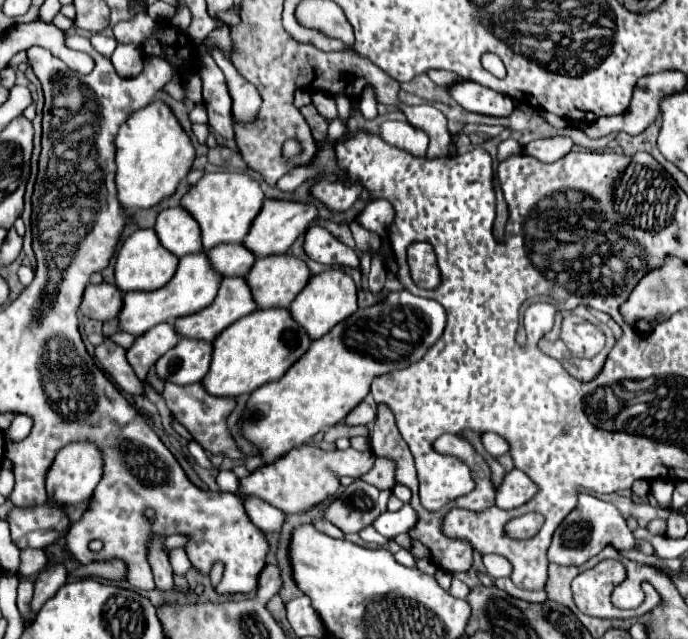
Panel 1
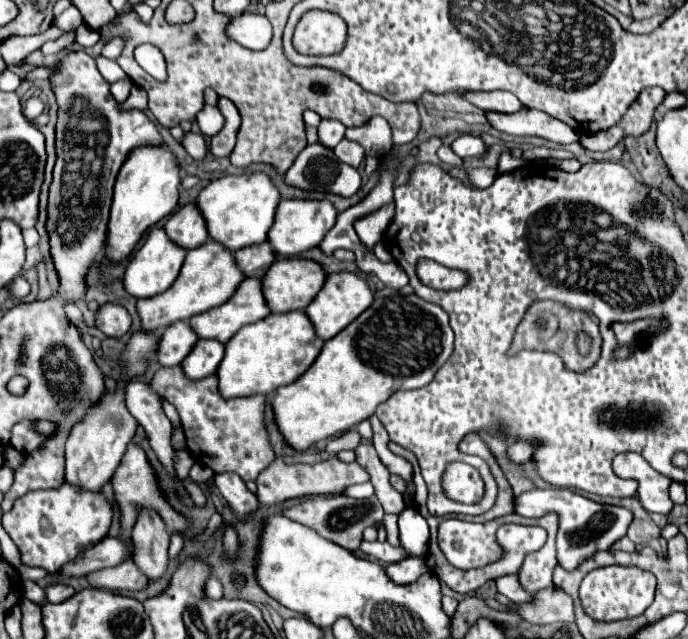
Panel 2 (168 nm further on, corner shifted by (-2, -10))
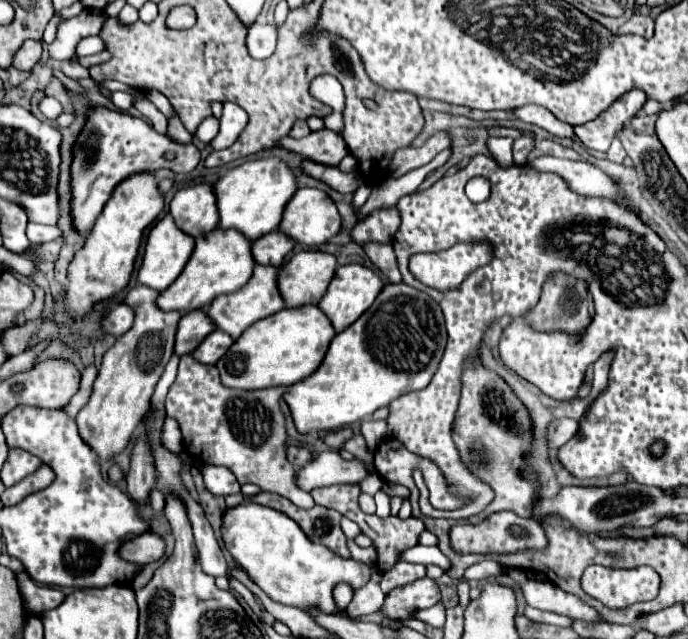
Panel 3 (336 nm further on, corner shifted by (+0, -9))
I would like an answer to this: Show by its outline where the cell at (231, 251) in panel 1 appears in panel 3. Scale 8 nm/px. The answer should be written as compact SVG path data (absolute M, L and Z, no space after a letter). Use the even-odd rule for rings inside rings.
M271 231L263 235L263 239L255 239L255 243L251 245L251 253L259 265L281 267L285 255L293 249L293 245L295 243L281 231Z

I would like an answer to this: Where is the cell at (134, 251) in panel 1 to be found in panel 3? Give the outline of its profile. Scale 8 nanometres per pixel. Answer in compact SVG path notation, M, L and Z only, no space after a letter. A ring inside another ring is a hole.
M165 215L163 219L159 219L155 223L155 227L149 231L149 237L147 237L147 245L145 245L145 255L143 255L143 263L139 267L139 273L137 273L137 281L141 285L147 285L155 291L165 291L175 279L177 275L183 271L189 255L193 253L193 239L189 235L183 235L171 215Z

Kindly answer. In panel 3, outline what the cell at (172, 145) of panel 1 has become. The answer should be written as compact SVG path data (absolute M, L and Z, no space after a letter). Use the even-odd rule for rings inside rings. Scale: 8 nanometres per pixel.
M143 171L139 175L131 175L131 179L123 179L115 187L111 199L107 201L95 227L91 229L91 235L85 239L83 249L69 265L69 287L65 299L67 309L73 315L85 315L95 301L109 299L129 283L143 229L159 217L163 207L165 199L153 173Z

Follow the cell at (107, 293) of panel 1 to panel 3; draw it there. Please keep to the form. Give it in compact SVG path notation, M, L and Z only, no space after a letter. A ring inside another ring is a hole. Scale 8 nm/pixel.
M121 303L121 305L115 305L113 311L103 319L101 329L103 329L105 333L109 333L109 335L119 337L119 335L123 335L127 329L131 329L131 325L133 325L133 309L131 309L129 305Z

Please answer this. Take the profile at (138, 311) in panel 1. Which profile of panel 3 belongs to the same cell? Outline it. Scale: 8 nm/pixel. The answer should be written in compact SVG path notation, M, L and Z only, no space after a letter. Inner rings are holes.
M213 229L211 233L195 239L193 255L189 257L181 275L157 297L157 307L163 311L195 311L211 305L211 301L219 295L229 295L239 291L253 273L253 255L251 243L239 235L239 231L219 231Z

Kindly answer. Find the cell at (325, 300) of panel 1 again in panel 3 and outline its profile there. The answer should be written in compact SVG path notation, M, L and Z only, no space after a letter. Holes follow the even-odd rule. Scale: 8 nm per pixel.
M355 263L343 265L343 267L337 267L335 277L329 283L327 293L319 301L319 309L329 317L335 333L341 333L343 329L347 329L351 323L355 323L371 307L371 303L375 301L375 297L379 295L381 289L383 289L383 281L371 269L355 265Z

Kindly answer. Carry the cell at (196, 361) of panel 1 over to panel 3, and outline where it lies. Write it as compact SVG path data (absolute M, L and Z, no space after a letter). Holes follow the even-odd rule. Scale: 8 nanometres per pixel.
M215 329L203 339L203 343L191 353L191 357L203 365L215 365L225 355L225 351L231 347L231 343L233 339L227 333Z

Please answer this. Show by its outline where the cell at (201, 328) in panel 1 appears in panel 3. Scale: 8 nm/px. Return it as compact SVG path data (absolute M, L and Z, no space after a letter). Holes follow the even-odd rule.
M255 265L251 279L247 281L247 285L243 289L239 289L235 295L223 295L223 299L215 299L215 303L211 303L211 307L207 309L207 315L211 317L211 321L215 323L217 329L225 331L227 335L231 335L233 339L237 339L241 335L243 329L247 329L251 323L269 317L277 311L281 311L285 307L279 291L277 291L277 269L267 267L267 265Z

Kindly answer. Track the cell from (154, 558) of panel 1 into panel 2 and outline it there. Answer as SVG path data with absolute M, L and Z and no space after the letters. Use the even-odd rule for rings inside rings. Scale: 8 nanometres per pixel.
M139 508L137 522L133 526L135 564L149 578L159 578L167 568L169 532L163 518L153 508Z

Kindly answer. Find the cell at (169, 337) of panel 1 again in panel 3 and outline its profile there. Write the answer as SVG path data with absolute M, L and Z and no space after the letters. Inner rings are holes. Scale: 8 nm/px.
M191 311L181 317L175 335L175 355L189 355L215 329L205 311Z

